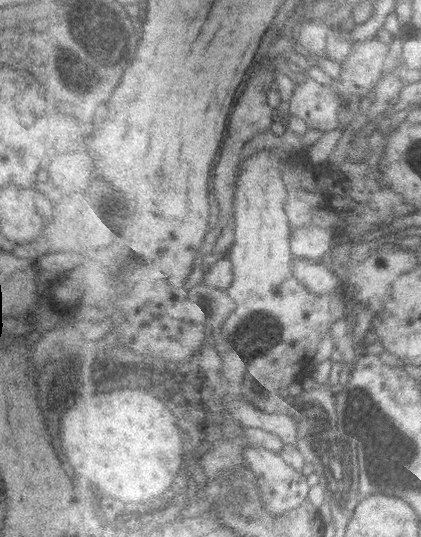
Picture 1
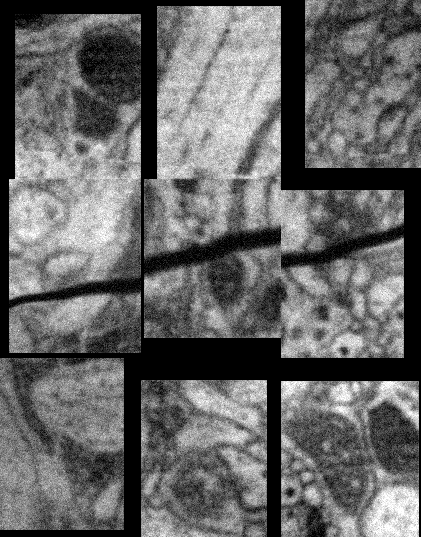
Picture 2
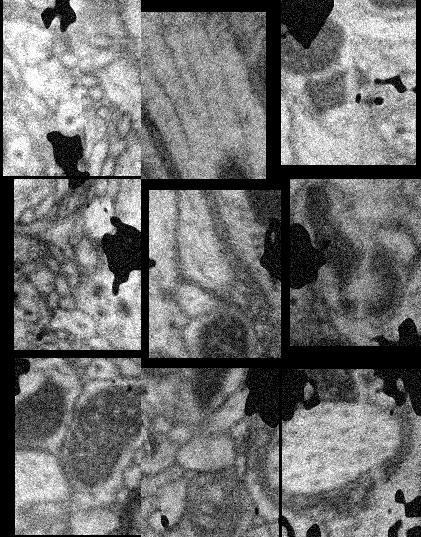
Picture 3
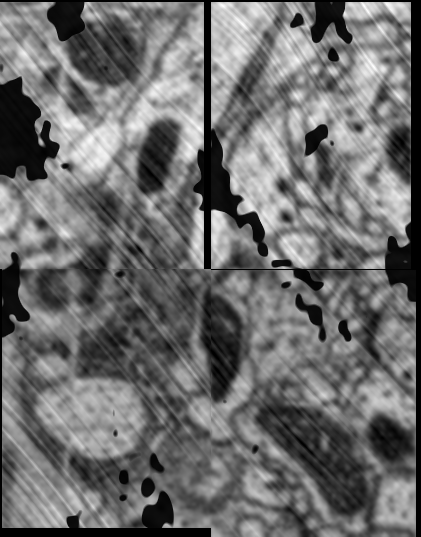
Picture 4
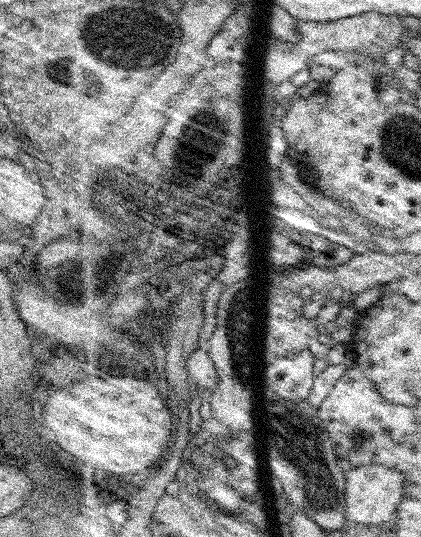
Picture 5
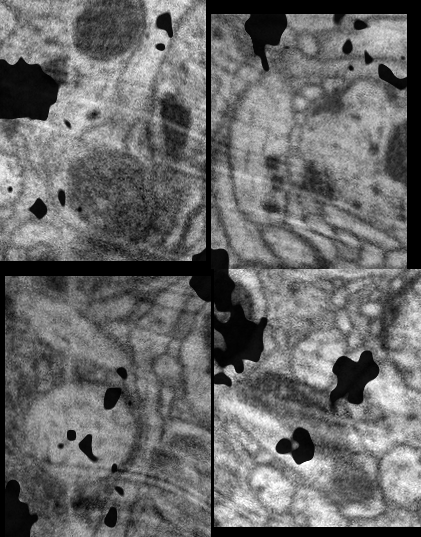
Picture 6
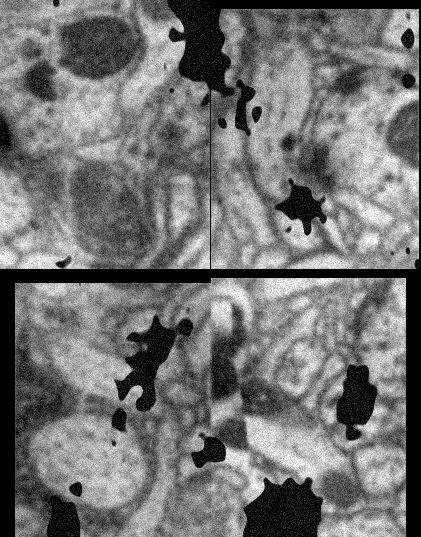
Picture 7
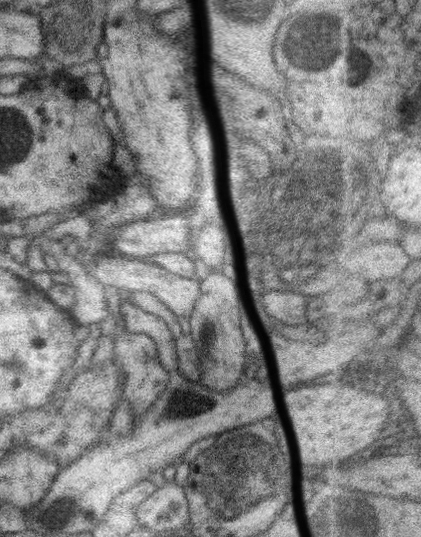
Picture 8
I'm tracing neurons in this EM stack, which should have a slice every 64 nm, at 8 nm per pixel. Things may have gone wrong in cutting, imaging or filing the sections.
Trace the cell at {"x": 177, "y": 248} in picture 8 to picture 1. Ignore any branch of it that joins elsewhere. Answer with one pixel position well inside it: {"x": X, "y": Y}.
{"x": 313, "y": 243}

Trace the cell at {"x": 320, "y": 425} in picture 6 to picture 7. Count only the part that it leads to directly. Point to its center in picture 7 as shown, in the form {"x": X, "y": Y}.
{"x": 252, "y": 405}

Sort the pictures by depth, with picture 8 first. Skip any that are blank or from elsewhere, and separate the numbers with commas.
8, 7, 6, 5, 4, 3, 2, 1

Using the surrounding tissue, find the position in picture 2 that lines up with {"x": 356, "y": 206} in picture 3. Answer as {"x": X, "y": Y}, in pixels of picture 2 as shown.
{"x": 109, "y": 229}

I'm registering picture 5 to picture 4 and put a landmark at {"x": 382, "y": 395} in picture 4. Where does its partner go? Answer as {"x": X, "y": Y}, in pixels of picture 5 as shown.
{"x": 360, "y": 395}

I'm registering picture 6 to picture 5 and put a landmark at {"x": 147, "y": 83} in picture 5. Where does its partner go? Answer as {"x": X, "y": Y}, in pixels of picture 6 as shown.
{"x": 122, "y": 70}

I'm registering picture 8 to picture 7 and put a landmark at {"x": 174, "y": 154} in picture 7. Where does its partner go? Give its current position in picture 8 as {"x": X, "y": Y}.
{"x": 237, "y": 159}

